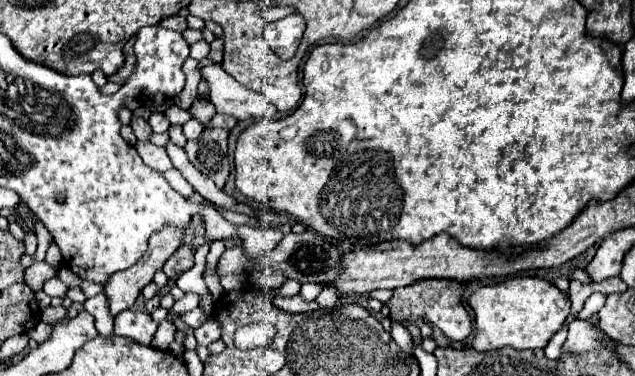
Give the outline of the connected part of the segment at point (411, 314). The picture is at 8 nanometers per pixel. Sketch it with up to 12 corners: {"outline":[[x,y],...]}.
{"outline":[[420,279],[394,289],[390,321],[428,321],[452,341],[472,333],[462,283]]}

